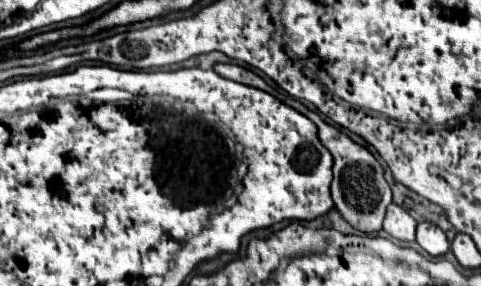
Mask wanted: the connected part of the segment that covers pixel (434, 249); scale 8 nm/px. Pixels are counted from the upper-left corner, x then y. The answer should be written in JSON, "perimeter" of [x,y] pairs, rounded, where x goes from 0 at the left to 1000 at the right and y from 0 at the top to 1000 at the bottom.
{"perimeter":[[[871,780],[867,787],[867,850],[900,899],[921,892],[933,871],[933,843],[925,815],[900,780]]]}

